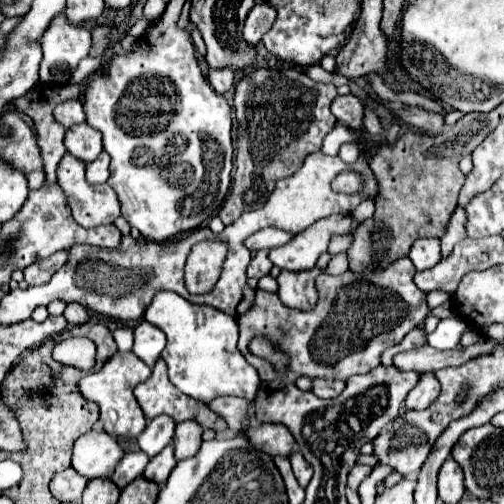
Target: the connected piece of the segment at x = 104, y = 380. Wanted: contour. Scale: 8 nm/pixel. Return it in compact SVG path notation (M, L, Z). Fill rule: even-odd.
M129 351L129 353L113 355L103 365L101 371L93 371L93 373L85 375L83 379L79 379L79 393L85 399L99 405L99 419L103 421L105 433L109 433L113 437L131 439L131 437L137 437L145 429L147 421L145 421L145 415L133 395L133 389L135 389L135 385L149 379L149 375L151 375L151 369L137 355L133 355Z

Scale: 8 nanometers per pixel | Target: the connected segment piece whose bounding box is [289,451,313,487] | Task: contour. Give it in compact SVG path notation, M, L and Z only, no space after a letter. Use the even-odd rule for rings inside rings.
M295 451L293 457L289 457L289 459L291 459L293 473L295 473L299 485L301 485L301 487L307 487L307 483L309 483L311 477L313 477L313 469L309 467L309 463L305 461L305 457L303 457L299 451Z

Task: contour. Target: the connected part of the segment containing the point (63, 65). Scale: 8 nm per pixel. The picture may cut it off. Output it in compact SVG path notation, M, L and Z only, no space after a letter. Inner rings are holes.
M61 15L49 25L49 31L45 31L45 35L41 37L41 45L41 81L65 85L73 75L77 63L89 55L91 33L87 29L65 23L65 15Z

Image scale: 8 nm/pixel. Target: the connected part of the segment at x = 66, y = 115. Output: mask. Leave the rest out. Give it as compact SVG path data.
M73 99L73 101L65 101L61 103L55 111L53 111L53 117L57 123L61 123L65 129L75 125L75 123L81 123L85 121L85 113L83 113L83 107L81 107L81 99Z

